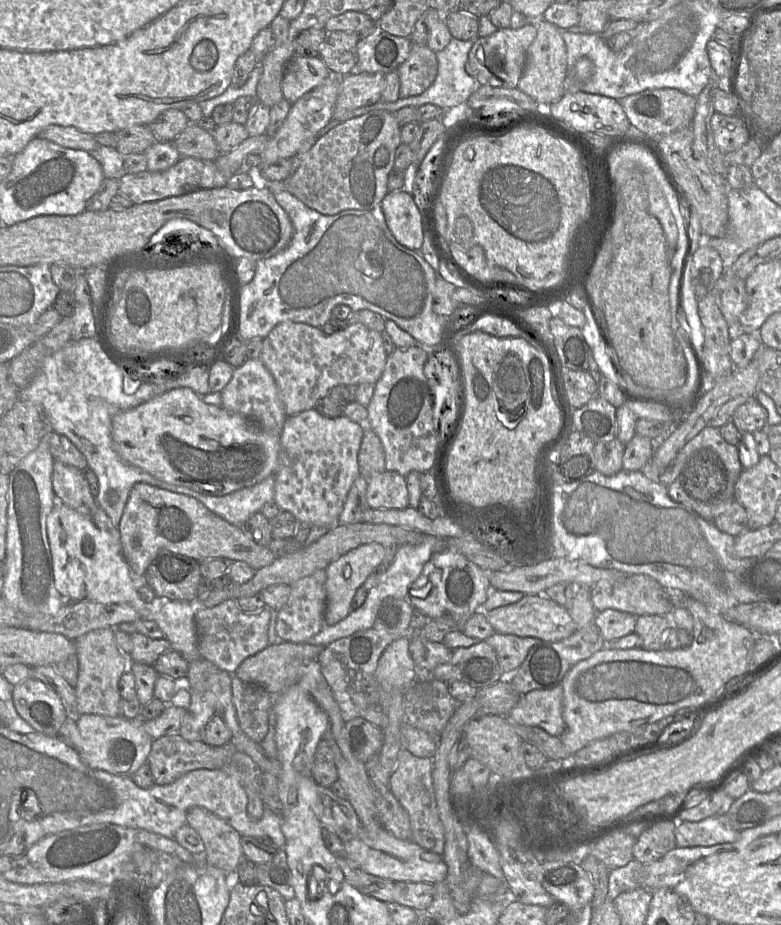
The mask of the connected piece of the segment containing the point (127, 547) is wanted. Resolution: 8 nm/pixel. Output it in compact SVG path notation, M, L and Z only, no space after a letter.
M137 483L133 486L118 529L122 551L132 570L132 578L137 590L147 583L145 579L147 568L163 549L197 561L207 561L213 558L224 558L231 562L244 561L256 571L270 565L276 559L269 547L258 545L244 527L228 523L193 497L173 493L147 483Z

